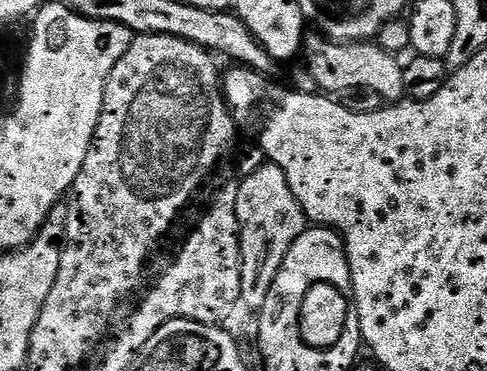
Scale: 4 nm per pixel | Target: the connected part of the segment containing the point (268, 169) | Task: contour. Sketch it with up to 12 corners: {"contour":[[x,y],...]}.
{"contour":[[267,162],[238,185],[242,298],[261,306],[308,227]]}

